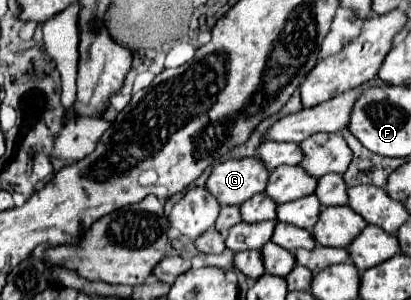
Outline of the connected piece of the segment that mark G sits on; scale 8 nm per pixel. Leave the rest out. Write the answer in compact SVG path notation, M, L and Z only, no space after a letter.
M258 157L224 159L212 167L208 177L208 191L220 205L242 205L256 193L264 191L270 169Z

